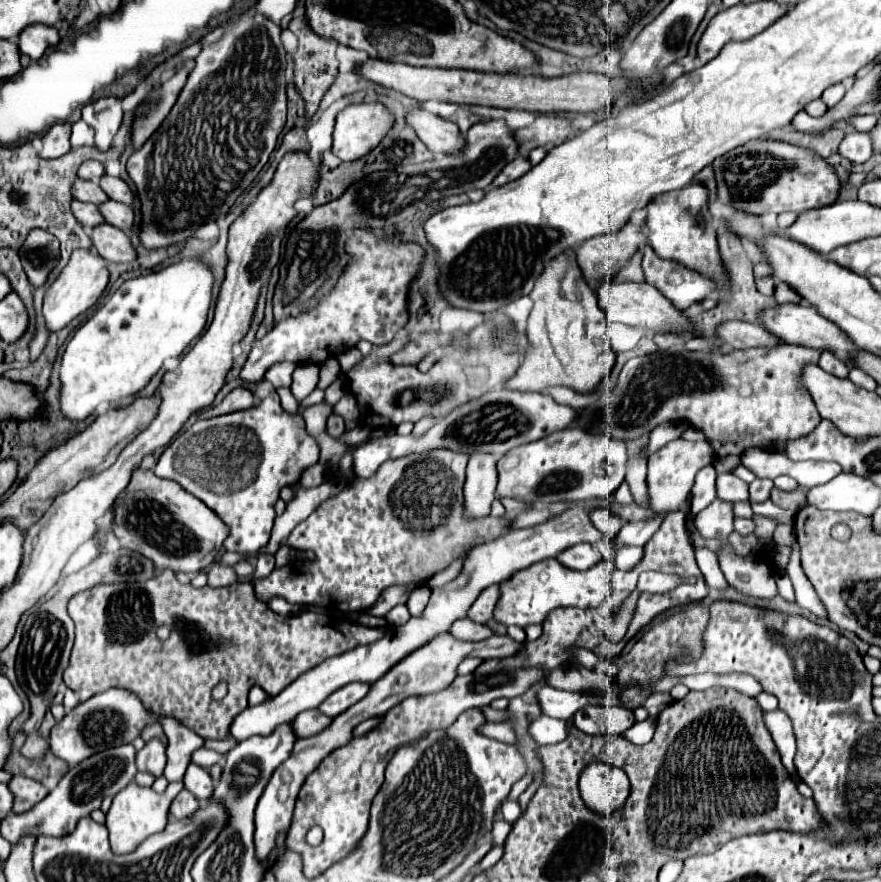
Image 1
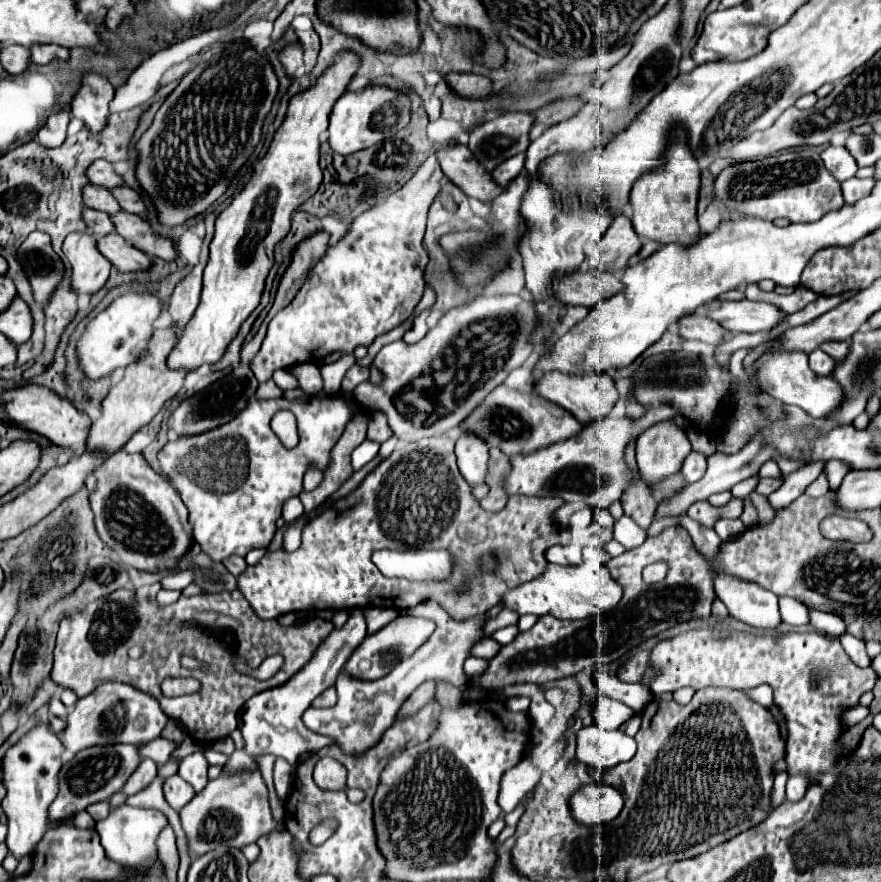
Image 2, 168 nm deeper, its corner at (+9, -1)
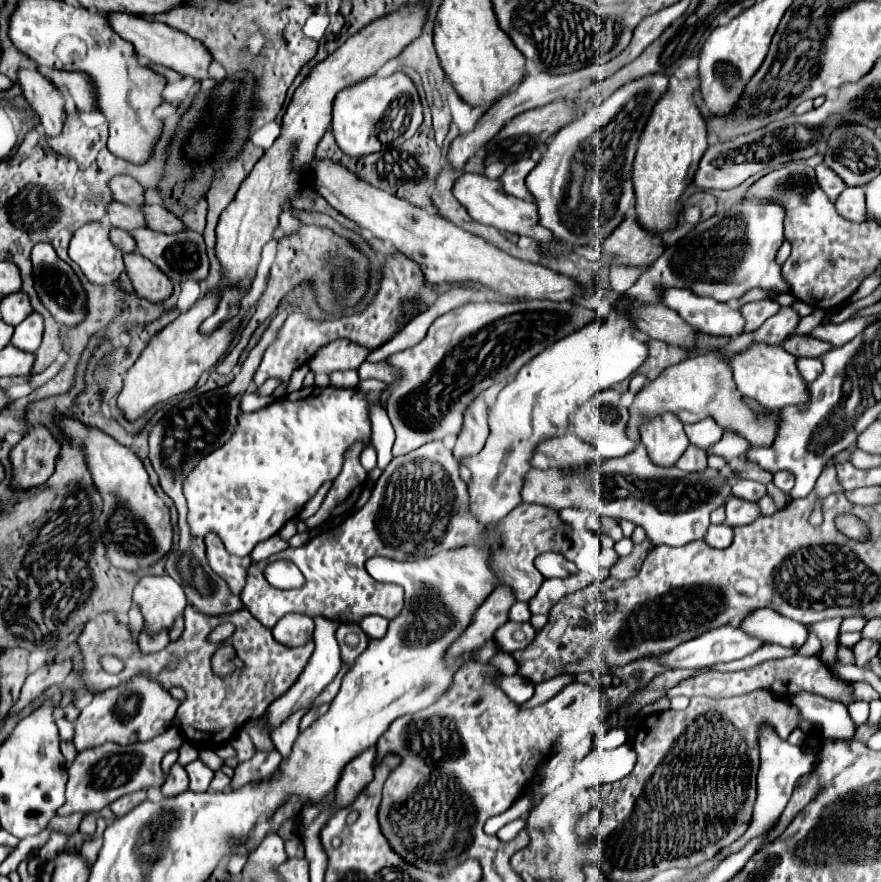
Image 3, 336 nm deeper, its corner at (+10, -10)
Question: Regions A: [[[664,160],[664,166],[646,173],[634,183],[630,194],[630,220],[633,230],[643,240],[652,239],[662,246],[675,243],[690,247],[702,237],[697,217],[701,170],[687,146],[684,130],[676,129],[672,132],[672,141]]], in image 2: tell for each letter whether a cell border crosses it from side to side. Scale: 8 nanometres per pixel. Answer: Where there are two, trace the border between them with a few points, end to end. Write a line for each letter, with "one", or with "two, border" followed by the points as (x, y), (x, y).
A: one

